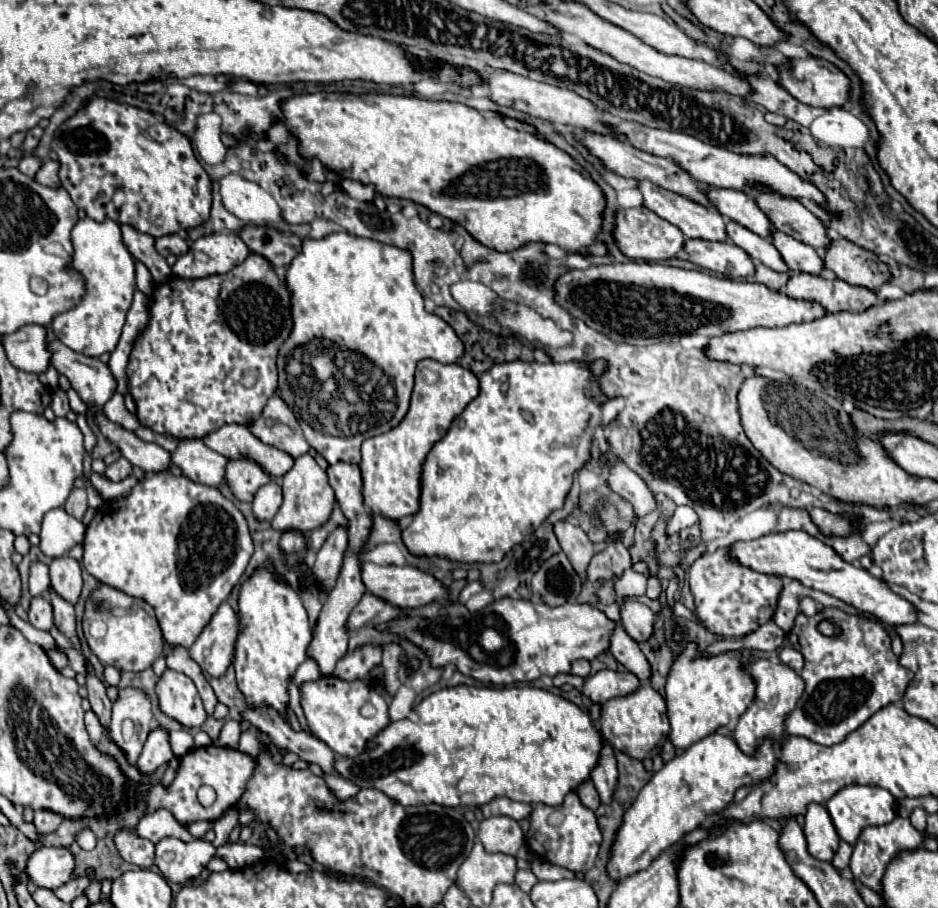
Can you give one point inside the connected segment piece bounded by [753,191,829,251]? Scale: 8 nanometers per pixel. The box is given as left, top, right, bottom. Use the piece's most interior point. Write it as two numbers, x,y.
788,215

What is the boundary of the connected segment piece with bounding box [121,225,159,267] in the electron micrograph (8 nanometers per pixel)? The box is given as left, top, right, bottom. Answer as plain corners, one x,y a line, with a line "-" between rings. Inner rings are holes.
121,225
121,233
123,233
123,241
129,249
129,253
141,261
143,265
149,267
149,261
155,263
155,259
159,259
157,249
155,249
155,239
151,235
139,233
137,229
129,227
129,225

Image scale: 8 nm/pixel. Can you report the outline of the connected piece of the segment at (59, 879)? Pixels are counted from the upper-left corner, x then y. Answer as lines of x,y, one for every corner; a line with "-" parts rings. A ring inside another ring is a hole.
65,847
37,849
27,863
27,877
37,887
57,889
73,879
75,857

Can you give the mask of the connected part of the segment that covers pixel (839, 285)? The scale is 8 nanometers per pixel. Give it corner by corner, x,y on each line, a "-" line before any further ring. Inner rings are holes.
793,273
785,291
793,299
817,301
829,313
865,311
879,303
875,291
849,285
841,279
827,279
809,273

